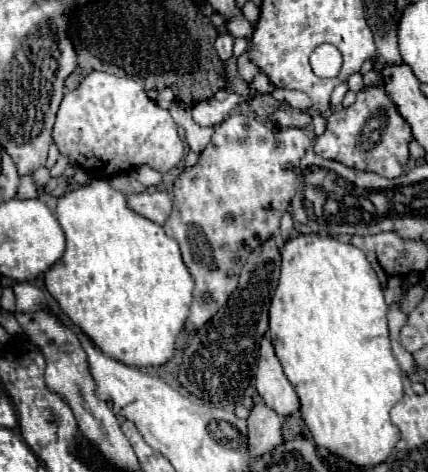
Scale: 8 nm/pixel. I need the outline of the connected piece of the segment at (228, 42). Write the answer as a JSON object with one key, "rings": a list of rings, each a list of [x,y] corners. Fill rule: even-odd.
{"rings":[[[222,33],[216,39],[216,45],[214,47],[216,47],[216,51],[218,51],[218,55],[220,55],[222,61],[226,61],[226,59],[232,57],[232,45],[234,45],[234,37],[230,33]]]}

